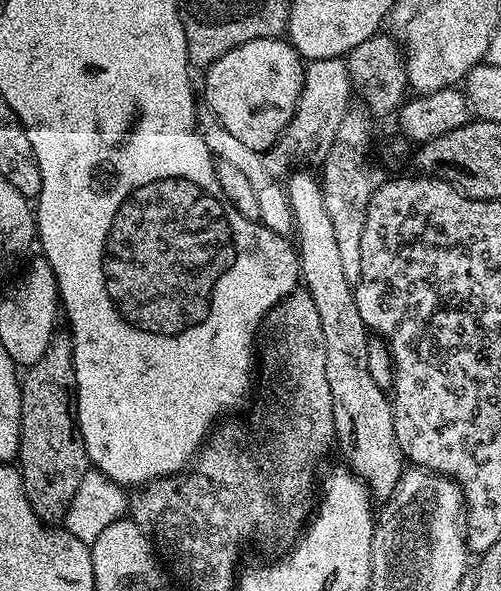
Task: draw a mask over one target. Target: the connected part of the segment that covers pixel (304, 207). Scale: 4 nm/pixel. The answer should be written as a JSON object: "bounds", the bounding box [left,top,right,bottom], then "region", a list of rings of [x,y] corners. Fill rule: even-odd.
{"bounds":[284,170,404,501],"region":[[[295,170],[285,180],[284,186],[294,214],[294,231],[296,236],[298,235],[296,250],[300,279],[304,284],[304,290],[310,294],[312,301],[316,301],[316,309],[320,313],[320,329],[324,329],[324,373],[328,373],[328,393],[332,393],[336,451],[346,458],[343,459],[345,466],[366,484],[373,498],[385,501],[393,495],[404,470],[404,456],[394,432],[394,408],[387,392],[380,385],[376,385],[376,381],[372,381],[372,373],[368,373],[368,353],[372,339],[360,317],[360,309],[356,309],[352,281],[344,277],[344,261],[340,258],[340,247],[336,245],[332,219],[328,217],[328,209],[324,209],[322,184],[306,171],[309,170]]]}

